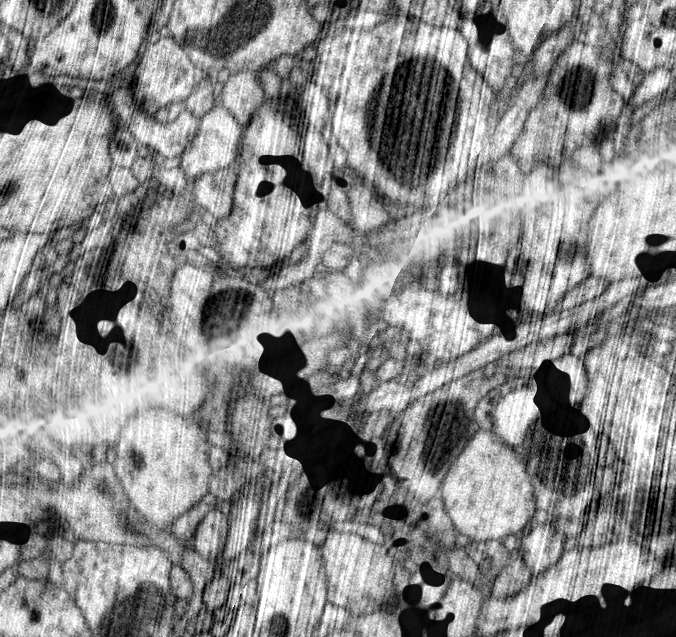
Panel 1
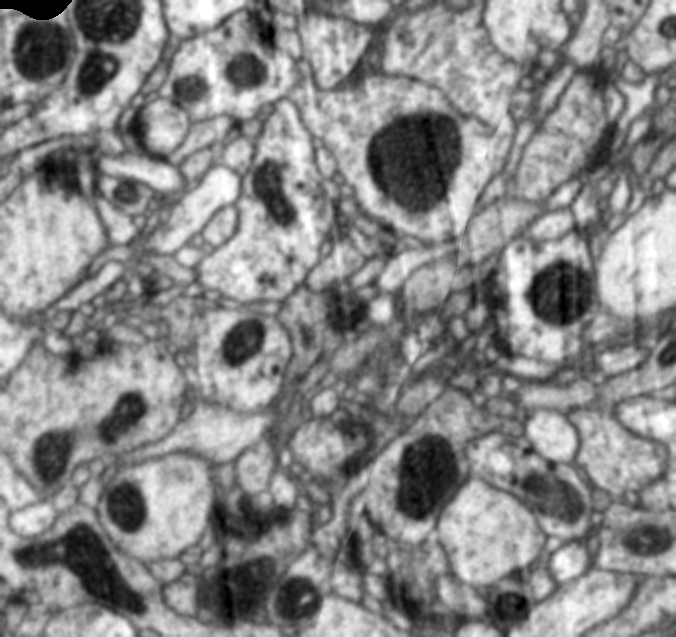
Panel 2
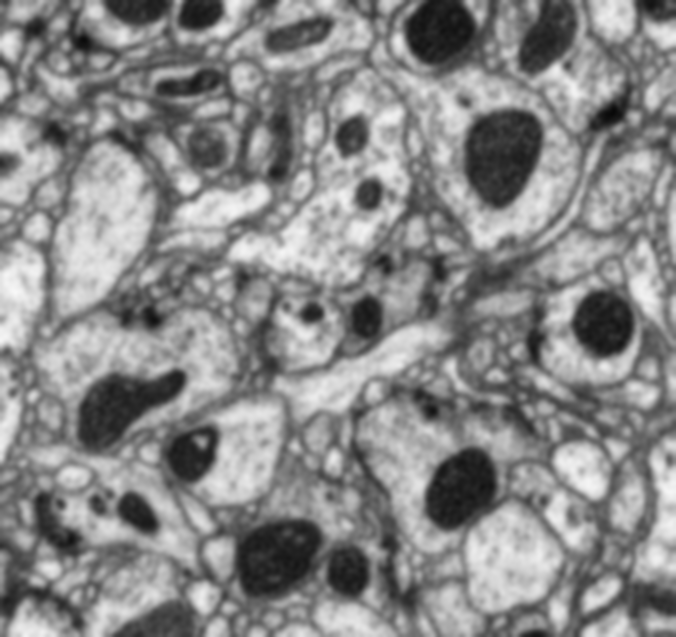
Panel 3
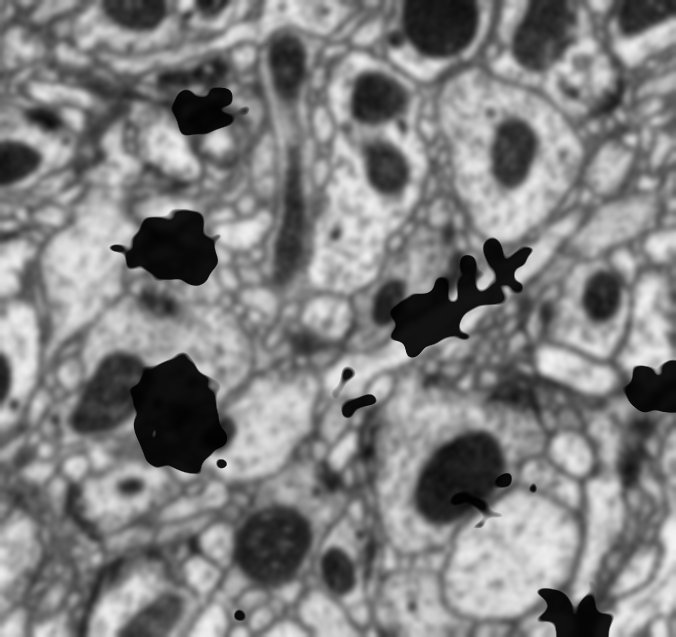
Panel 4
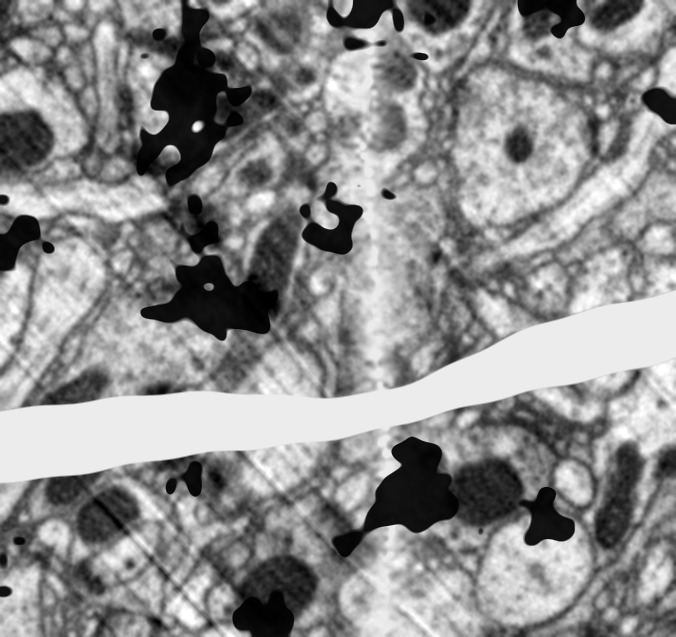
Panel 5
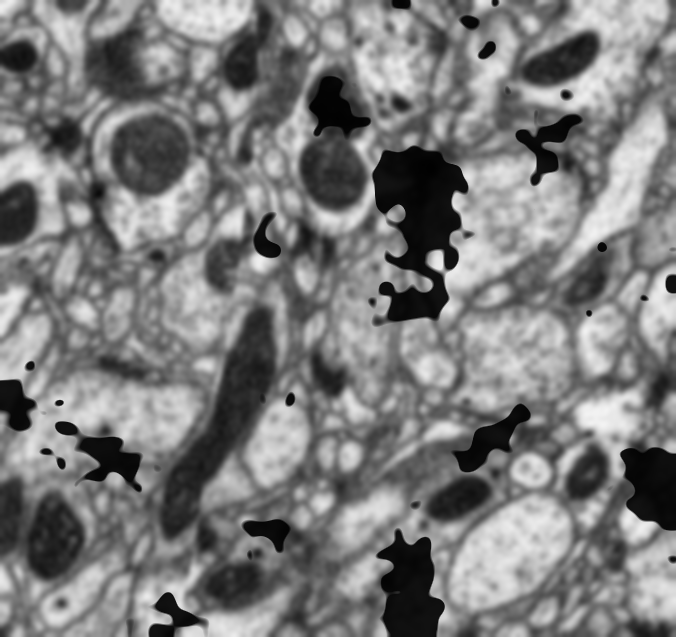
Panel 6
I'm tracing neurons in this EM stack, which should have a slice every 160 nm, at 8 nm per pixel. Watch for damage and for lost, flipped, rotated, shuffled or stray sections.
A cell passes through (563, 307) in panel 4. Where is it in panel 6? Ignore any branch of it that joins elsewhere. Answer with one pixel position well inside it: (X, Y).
(602, 335)

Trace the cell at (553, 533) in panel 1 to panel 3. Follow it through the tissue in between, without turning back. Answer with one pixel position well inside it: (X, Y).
(596, 595)

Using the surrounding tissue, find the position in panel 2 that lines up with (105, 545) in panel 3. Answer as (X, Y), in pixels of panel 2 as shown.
(57, 594)

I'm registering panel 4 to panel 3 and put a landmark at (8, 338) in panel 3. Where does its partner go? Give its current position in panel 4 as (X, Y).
(15, 313)

